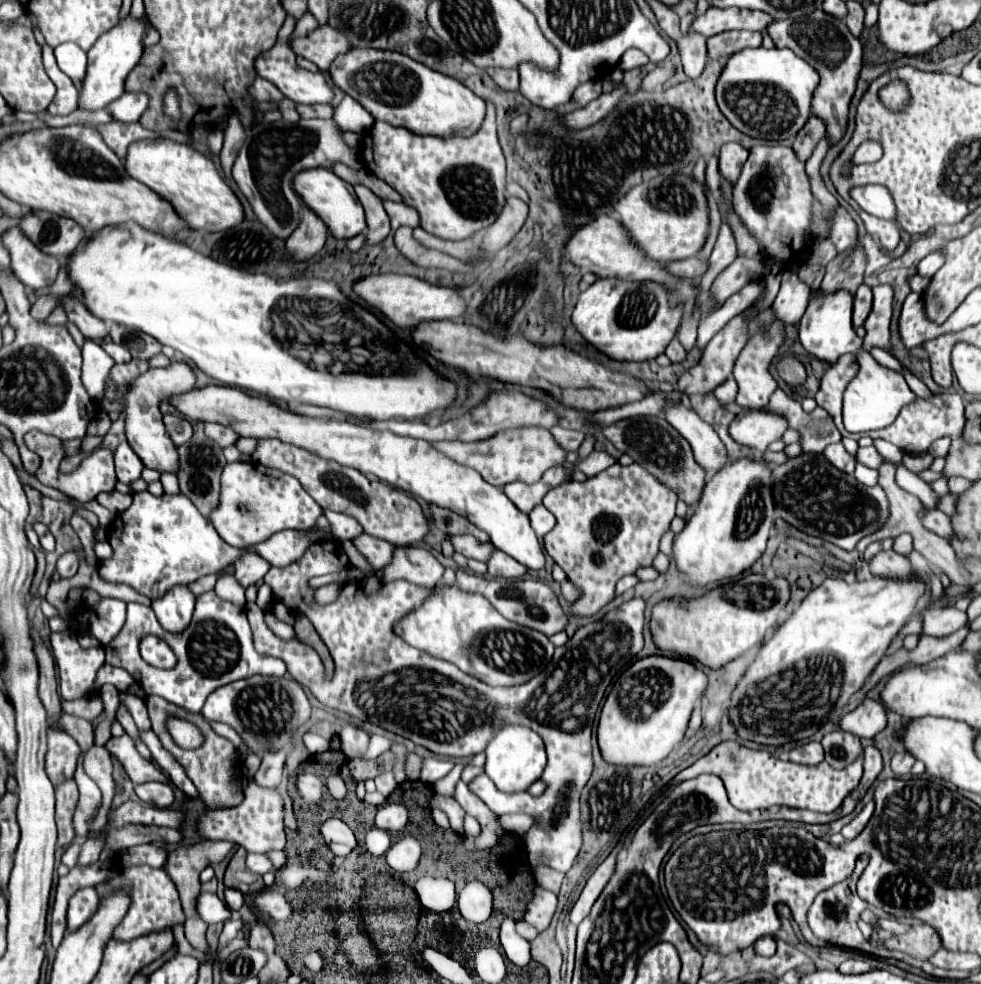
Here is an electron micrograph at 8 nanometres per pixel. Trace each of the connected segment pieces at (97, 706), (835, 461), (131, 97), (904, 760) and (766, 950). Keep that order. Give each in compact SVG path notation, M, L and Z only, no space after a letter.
M100 695L96 697L86 697L86 699L74 699L74 701L62 701L62 711L76 715L86 721L98 721L102 715L102 699Z
M834 443L834 445L828 445L828 449L824 449L824 457L834 465L838 467L840 471L844 473L854 473L854 459L846 453L844 445L842 443Z
M126 91L120 99L108 105L108 111L112 113L114 119L132 123L132 121L140 121L144 111L148 109L148 101L150 97L144 91Z
M908 751L906 753L896 753L892 757L892 771L896 775L906 775L906 773L910 773L914 761L916 761L916 757L912 757L912 753L908 753Z
M762 937L754 943L755 951L764 957L771 957L776 952L776 938Z

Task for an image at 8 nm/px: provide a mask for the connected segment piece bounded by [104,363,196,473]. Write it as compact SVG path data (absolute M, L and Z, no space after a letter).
M170 363L168 367L162 369L154 369L150 367L146 373L138 375L128 387L126 391L120 393L120 387L108 377L106 385L104 385L104 399L112 401L112 403L120 403L122 401L122 415L126 419L126 439L128 445L138 453L138 457L142 459L142 463L150 469L156 469L160 473L164 471L178 471L178 453L176 453L176 445L172 443L172 439L168 437L168 433L164 431L164 423L162 423L162 413L160 413L160 403L172 395L180 395L180 393L188 393L194 387L194 373L186 363Z

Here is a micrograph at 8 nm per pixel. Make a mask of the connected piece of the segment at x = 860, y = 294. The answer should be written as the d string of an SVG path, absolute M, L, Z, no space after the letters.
M860 285L860 289L854 295L854 313L852 313L854 327L860 327L864 323L864 319L870 313L870 307L872 307L872 289L868 285Z

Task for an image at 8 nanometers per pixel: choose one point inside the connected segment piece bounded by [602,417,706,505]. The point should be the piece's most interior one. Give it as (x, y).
(650, 441)

